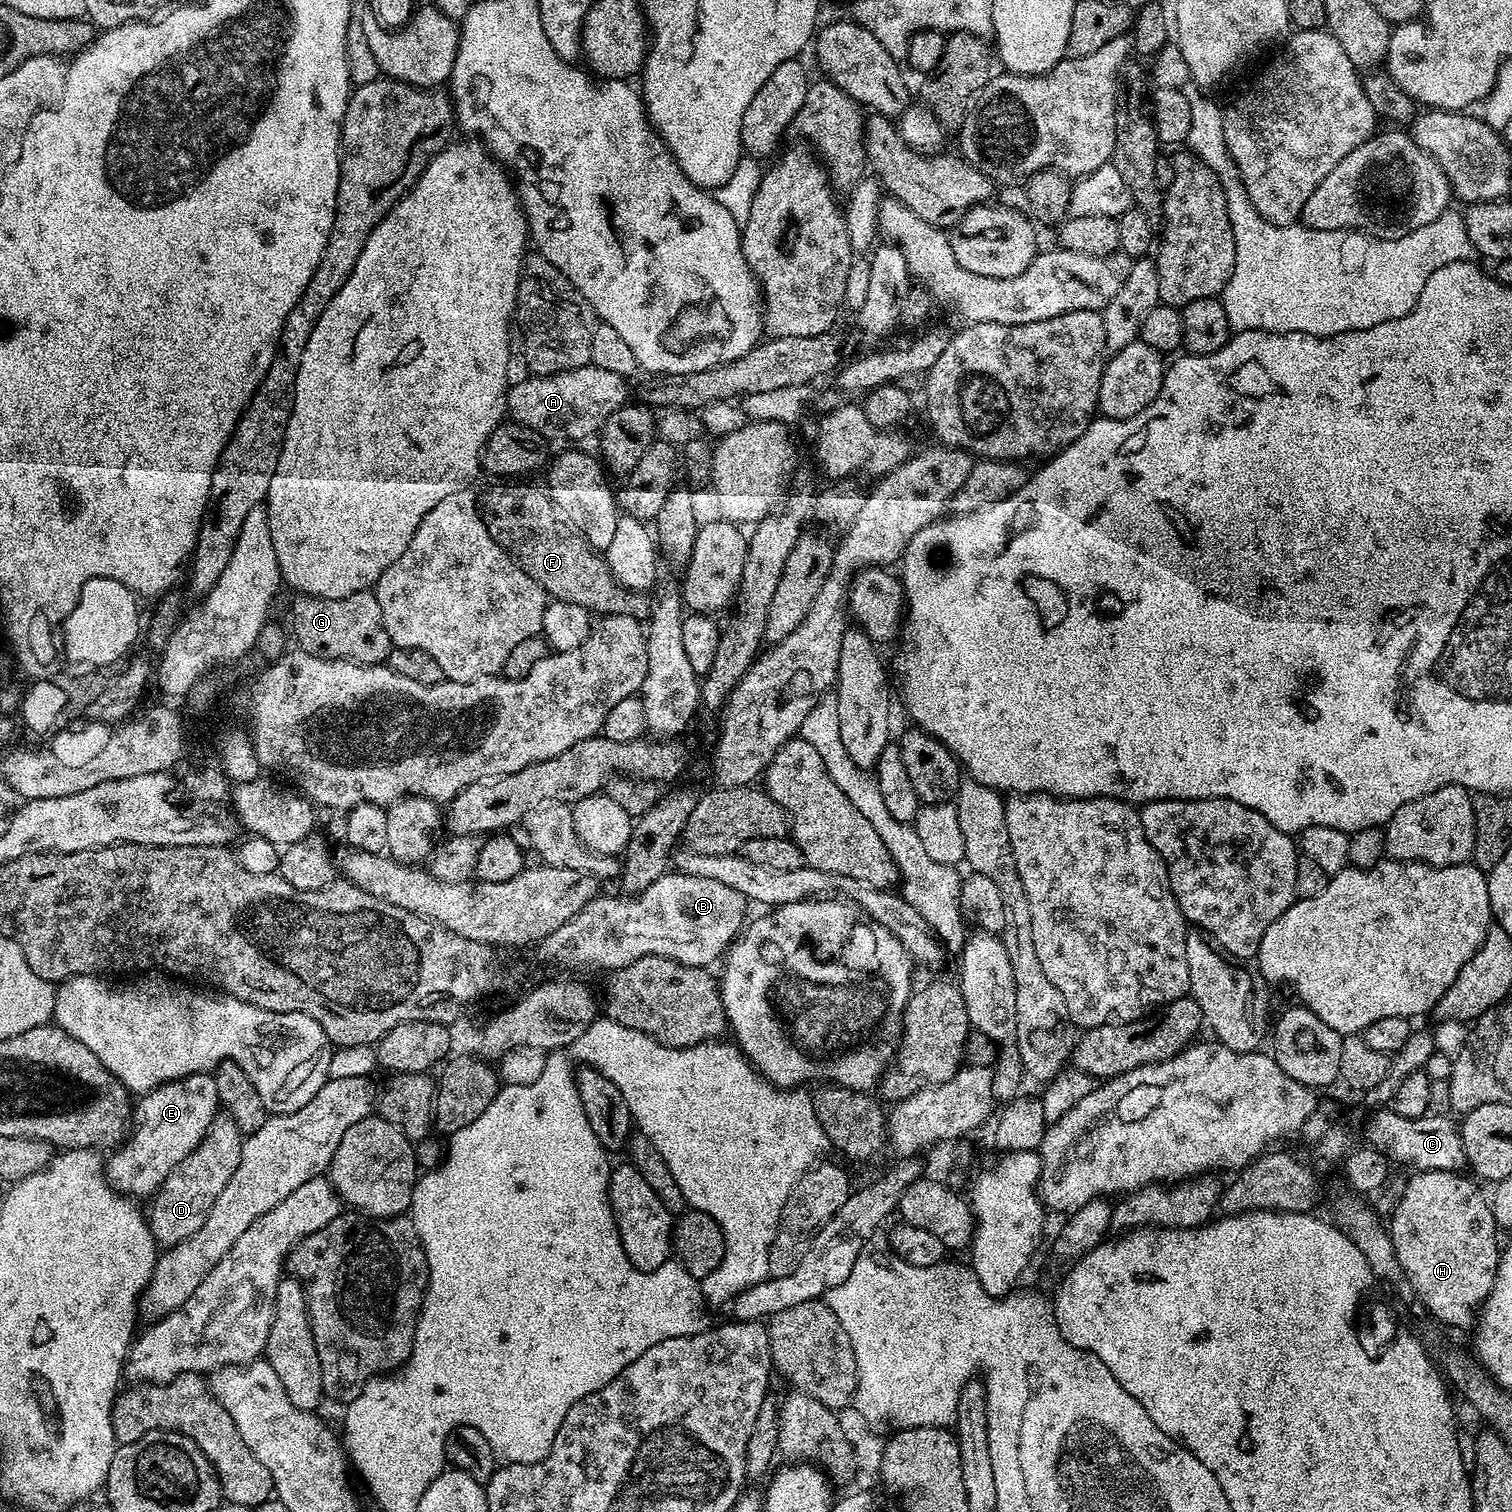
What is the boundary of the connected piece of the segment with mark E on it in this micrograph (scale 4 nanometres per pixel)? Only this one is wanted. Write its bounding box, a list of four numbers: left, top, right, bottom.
[103,1071,220,1197]

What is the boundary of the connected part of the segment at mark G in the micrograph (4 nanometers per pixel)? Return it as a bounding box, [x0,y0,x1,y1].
[292,591,393,666]

